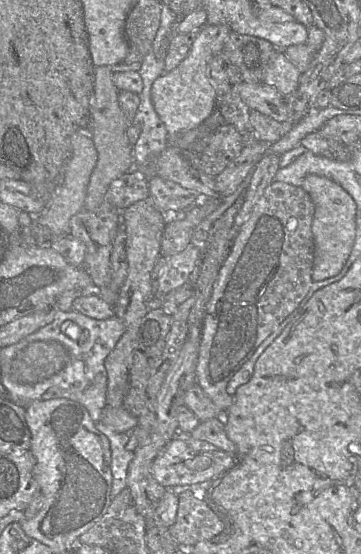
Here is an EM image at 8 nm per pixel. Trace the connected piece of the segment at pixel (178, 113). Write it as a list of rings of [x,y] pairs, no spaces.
[[[205,24],[186,58],[172,71],[161,74],[151,88],[151,100],[156,113],[164,123],[168,141],[172,136],[200,126],[216,109],[216,91],[212,85],[209,62],[223,51],[224,42],[231,30],[226,25]]]

